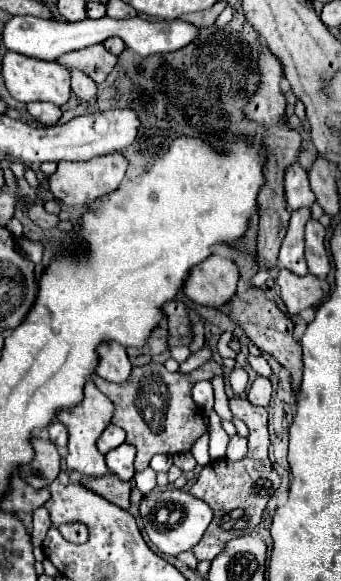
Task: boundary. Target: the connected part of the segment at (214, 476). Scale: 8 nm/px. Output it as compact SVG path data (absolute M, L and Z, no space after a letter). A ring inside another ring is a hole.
M235 396L229 398L229 408L235 418L241 418L249 428L249 450L243 460L211 460L199 474L197 482L189 488L189 494L193 494L199 500L205 500L213 510L213 520L203 534L201 542L193 548L193 554L197 560L213 560L229 540L239 538L243 534L251 534L253 528L259 524L261 514L273 496L273 492L279 488L281 480L277 472L273 470L267 448L269 448L269 432L267 432L267 410L253 406L247 398Z

